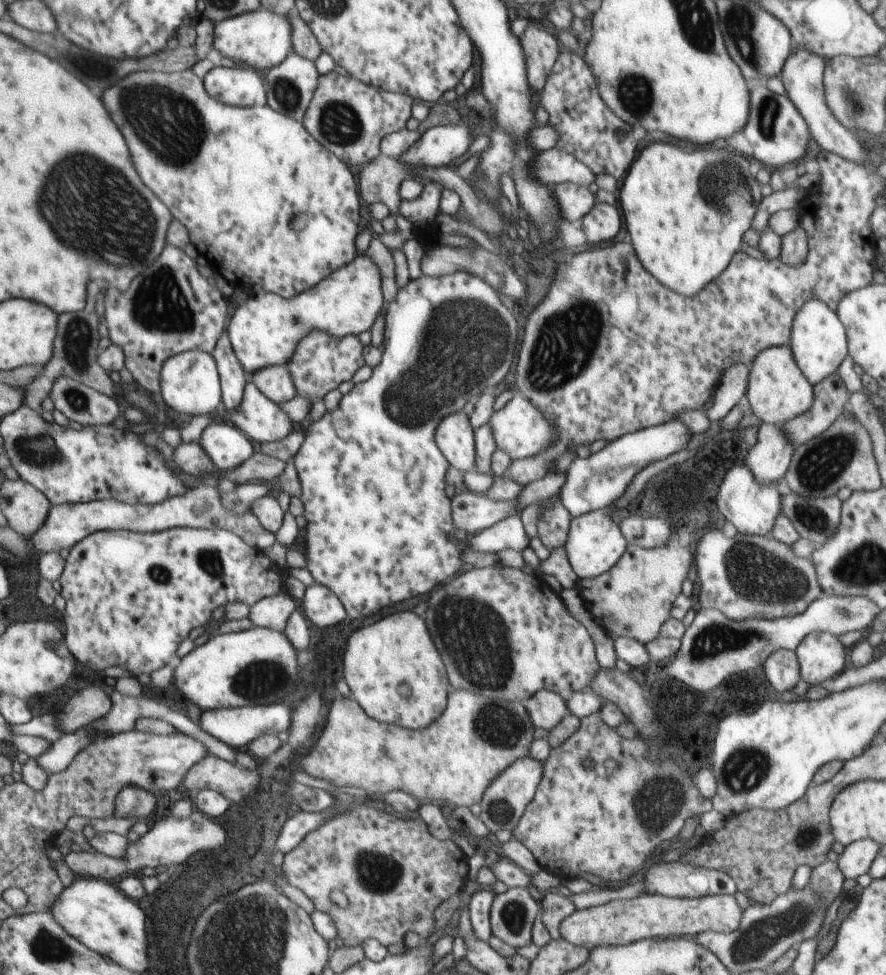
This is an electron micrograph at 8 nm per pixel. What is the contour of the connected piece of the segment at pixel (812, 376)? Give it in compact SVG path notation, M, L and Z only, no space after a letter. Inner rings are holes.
M818 299L807 301L796 313L789 347L798 368L805 374L812 386L838 371L838 366L849 354L847 344L847 334L842 321L838 318L837 312L824 301Z

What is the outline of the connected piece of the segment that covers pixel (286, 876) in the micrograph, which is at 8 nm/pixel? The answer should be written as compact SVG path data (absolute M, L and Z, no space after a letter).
M358 805L309 832L294 850L284 855L276 877L278 883L288 883L302 890L316 911L330 916L344 946L355 947L373 938L388 947L404 943L408 931L416 932L424 941L434 934L434 910L463 889L469 878L469 859L453 840L432 836L417 814L404 819L384 810Z

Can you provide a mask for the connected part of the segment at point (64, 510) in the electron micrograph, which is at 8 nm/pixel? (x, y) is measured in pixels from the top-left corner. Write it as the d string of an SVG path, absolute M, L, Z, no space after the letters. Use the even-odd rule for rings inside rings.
M194 486L182 496L166 499L157 505L129 505L116 499L92 501L89 503L52 505L44 524L31 534L30 541L39 554L51 553L72 548L88 535L100 531L119 531L124 529L137 533L155 533L174 527L194 527L197 529L224 529L237 533L246 544L255 549L270 548L276 542L276 535L266 529L252 512L236 516L221 503L221 493L213 486Z

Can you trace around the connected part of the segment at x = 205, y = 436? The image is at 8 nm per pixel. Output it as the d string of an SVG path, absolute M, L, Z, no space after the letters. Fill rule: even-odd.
M220 420L208 425L201 434L200 444L217 468L234 471L254 455L252 442L234 426Z

